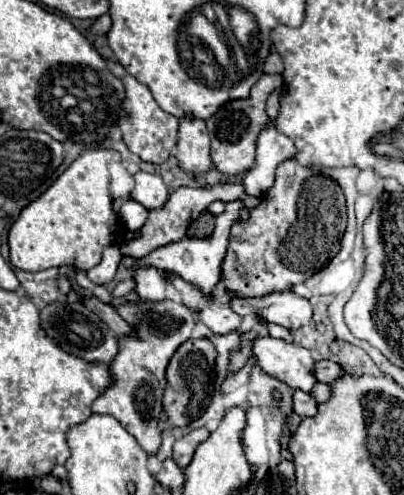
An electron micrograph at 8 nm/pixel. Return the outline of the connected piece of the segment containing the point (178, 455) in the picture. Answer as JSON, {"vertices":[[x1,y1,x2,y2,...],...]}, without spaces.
{"vertices":[[197,428,197,430,191,430,189,434,185,434,183,438,179,438,173,446,173,460,185,468,191,460,193,460,193,454,195,454,195,448,197,444,201,444,203,440,209,438,209,430,207,428]]}

